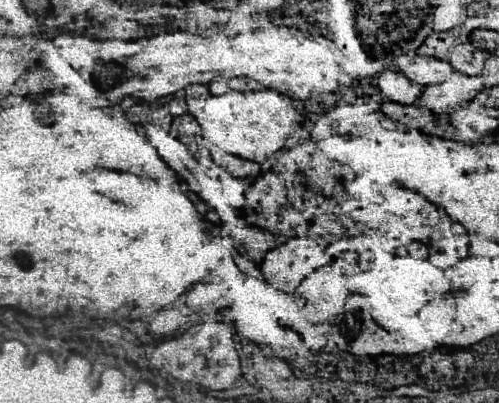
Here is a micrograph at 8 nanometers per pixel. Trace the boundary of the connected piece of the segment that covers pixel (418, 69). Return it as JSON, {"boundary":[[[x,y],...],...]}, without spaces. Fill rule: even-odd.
{"boundary":[[[418,53],[404,55],[396,59],[396,69],[402,71],[410,81],[418,85],[430,85],[438,81],[446,81],[454,69],[442,57],[424,57]]]}

